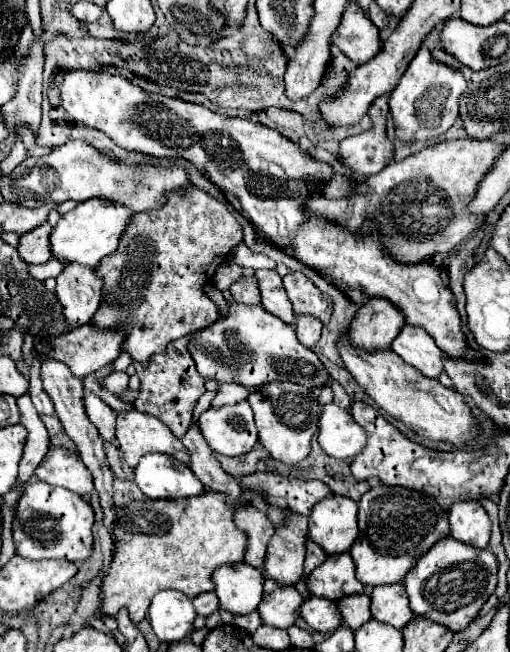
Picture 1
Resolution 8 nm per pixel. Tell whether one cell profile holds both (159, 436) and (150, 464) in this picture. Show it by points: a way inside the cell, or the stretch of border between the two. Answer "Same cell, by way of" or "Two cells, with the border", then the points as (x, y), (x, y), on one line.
Two cells, with the border (136, 467), (140, 459), (150, 453), (166, 454), (189, 466)

